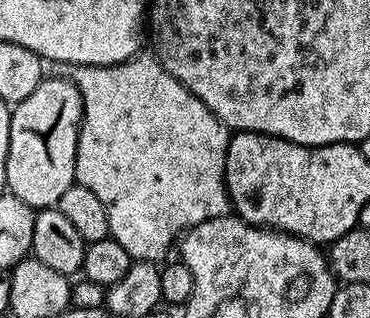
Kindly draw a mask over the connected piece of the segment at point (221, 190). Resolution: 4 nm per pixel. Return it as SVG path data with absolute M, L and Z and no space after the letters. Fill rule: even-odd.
M136 55L130 57L128 61L122 61L116 65L63 65L62 76L70 79L77 87L77 91L83 100L83 122L79 124L79 138L77 139L77 155L75 156L75 184L81 187L89 187L101 203L105 203L105 215L109 215L109 234L114 237L125 251L129 251L132 262L153 261L162 262L163 256L167 253L167 248L174 246L177 239L182 238L188 229L195 225L205 223L214 217L226 217L232 208L233 199L227 194L227 182L223 180L225 175L225 155L231 142L232 134L226 125L223 125L197 95L193 95L187 90L186 85L169 71L154 56Z

